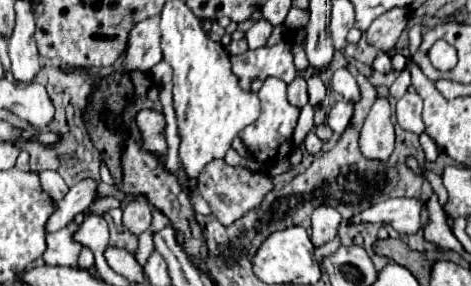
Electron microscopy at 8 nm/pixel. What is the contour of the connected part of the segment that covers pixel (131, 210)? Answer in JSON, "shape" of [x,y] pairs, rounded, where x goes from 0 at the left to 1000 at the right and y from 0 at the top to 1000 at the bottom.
{"shape":[[[278,699],[261,720],[261,790],[282,818],[299,818],[321,790],[321,727],[308,699]]]}

